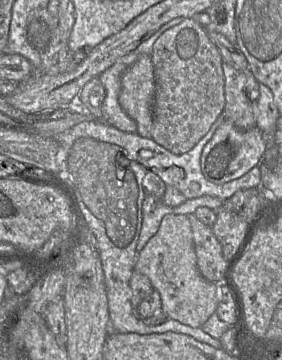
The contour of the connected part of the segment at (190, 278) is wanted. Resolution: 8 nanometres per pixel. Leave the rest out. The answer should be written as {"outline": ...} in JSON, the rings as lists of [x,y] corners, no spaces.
{"outline":[[[167,214],[158,231],[137,254],[135,269],[145,274],[160,294],[168,318],[193,328],[201,326],[216,312],[219,285],[207,281],[199,272],[191,223],[188,215]]]}

